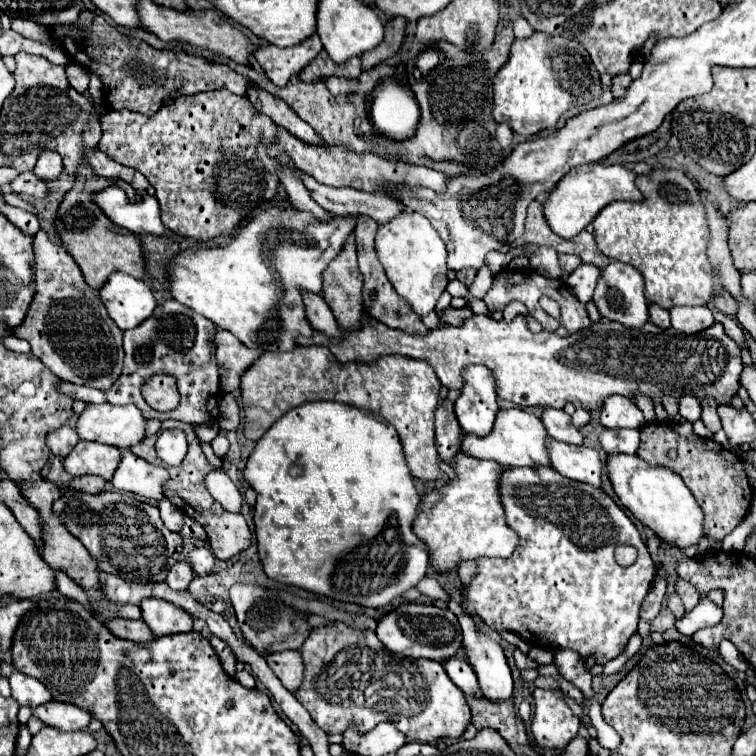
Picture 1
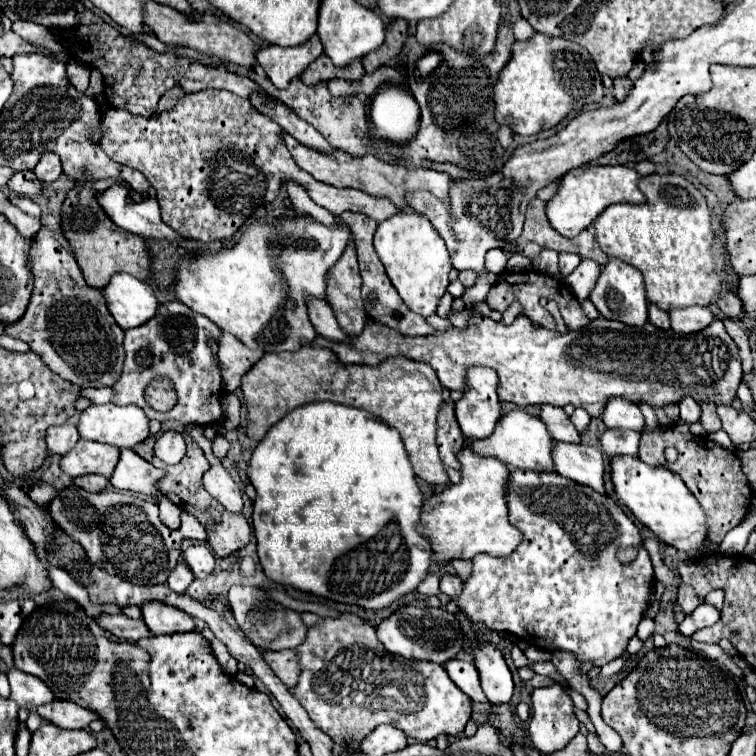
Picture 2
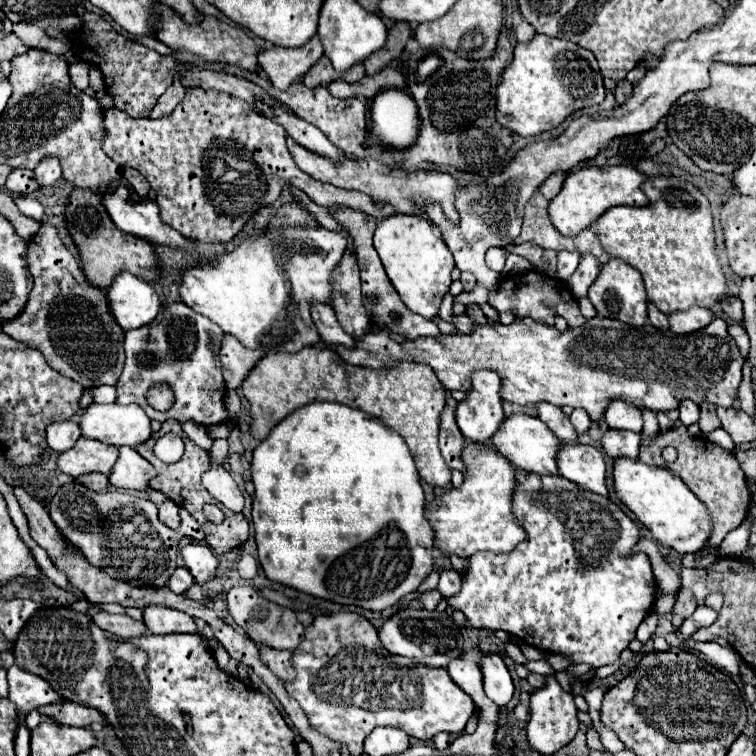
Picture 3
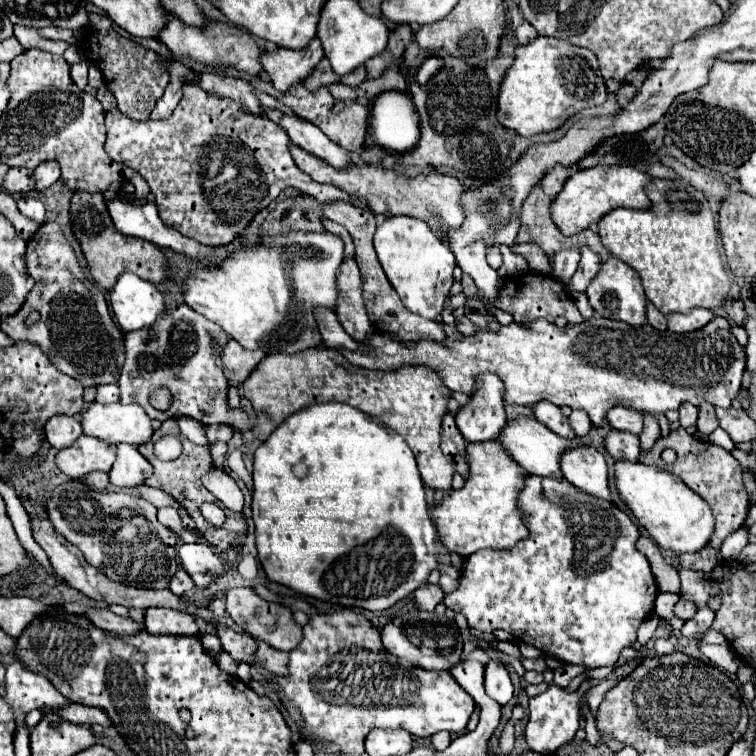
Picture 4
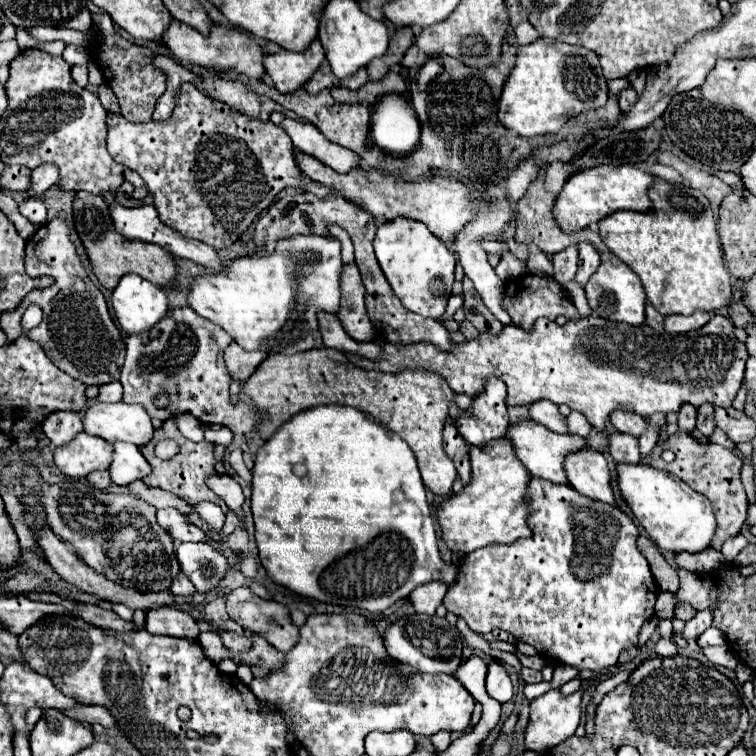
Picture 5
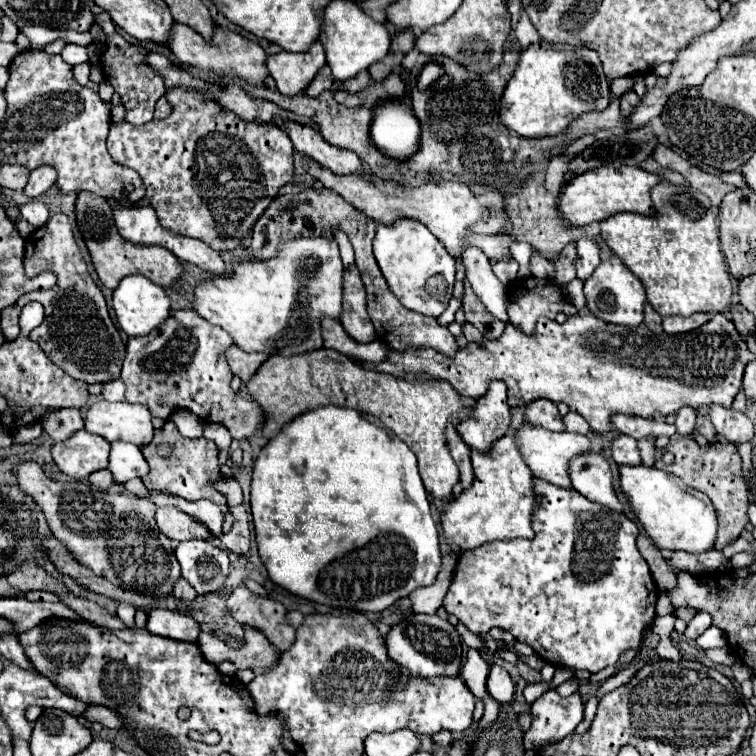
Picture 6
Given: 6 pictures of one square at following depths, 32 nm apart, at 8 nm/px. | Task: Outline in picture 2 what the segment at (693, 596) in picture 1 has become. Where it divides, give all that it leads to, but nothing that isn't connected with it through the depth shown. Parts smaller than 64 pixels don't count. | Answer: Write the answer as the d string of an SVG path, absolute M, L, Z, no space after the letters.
M678 582L678 602L680 602L684 614L688 614L696 608L696 604L700 604L700 598L696 596L692 586L688 586L684 582Z

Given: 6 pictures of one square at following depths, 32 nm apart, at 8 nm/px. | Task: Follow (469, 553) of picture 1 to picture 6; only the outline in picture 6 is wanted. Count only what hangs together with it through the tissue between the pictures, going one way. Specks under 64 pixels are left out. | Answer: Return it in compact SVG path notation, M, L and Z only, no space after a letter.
M508 432L504 438L496 440L490 452L476 452L472 450L472 468L474 468L474 482L466 488L458 498L450 500L442 514L442 530L446 544L454 552L464 552L478 548L480 544L496 542L496 540L512 540L512 538L532 538L532 472L524 464L514 436Z

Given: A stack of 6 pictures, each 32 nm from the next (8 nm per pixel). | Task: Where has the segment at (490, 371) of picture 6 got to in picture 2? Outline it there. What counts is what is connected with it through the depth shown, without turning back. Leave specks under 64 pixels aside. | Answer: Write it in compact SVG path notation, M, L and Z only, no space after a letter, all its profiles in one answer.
M472 316L462 330L450 328L412 338L368 318L362 334L350 336L346 344L324 340L320 334L312 344L328 346L344 364L376 366L380 360L396 354L426 362L448 390L464 388L464 372L470 366L488 366L498 374L500 400L514 402L520 408L530 404L552 404L560 408L572 404L576 408L582 406L592 418L600 416L606 400L612 396L622 396L630 402L646 400L654 408L670 402L678 404L684 396L692 396L698 402L706 398L730 406L742 380L738 346L726 334L720 320L714 320L702 332L684 336L674 330L660 330L650 322L642 328L632 328L602 316L594 320L594 332L590 322L588 328L568 334L546 328L534 330L528 316L518 316L510 326L486 316Z

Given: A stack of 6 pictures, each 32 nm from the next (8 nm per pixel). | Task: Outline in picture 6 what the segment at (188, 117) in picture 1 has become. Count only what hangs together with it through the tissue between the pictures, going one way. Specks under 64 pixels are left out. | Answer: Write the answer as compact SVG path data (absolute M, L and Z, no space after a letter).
M190 86L168 90L168 100L172 104L172 114L166 120L152 120L142 126L132 126L126 120L110 120L108 152L118 164L140 174L146 186L146 196L164 228L168 226L168 230L188 238L198 238L216 252L234 250L276 198L278 190L296 182L292 140L288 140L288 134L282 128L256 120L242 120L220 102L204 100L204 96L194 92Z

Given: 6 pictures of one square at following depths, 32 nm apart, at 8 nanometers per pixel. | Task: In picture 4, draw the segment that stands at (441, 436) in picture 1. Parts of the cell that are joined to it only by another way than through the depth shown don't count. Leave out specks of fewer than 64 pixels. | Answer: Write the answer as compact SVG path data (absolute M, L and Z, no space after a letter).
M448 410L444 414L442 420L442 438L440 438L440 448L444 452L444 456L452 462L454 470L460 472L464 478L468 476L468 464L464 460L464 448L466 448L466 440L460 434L460 430L454 424L454 414Z

